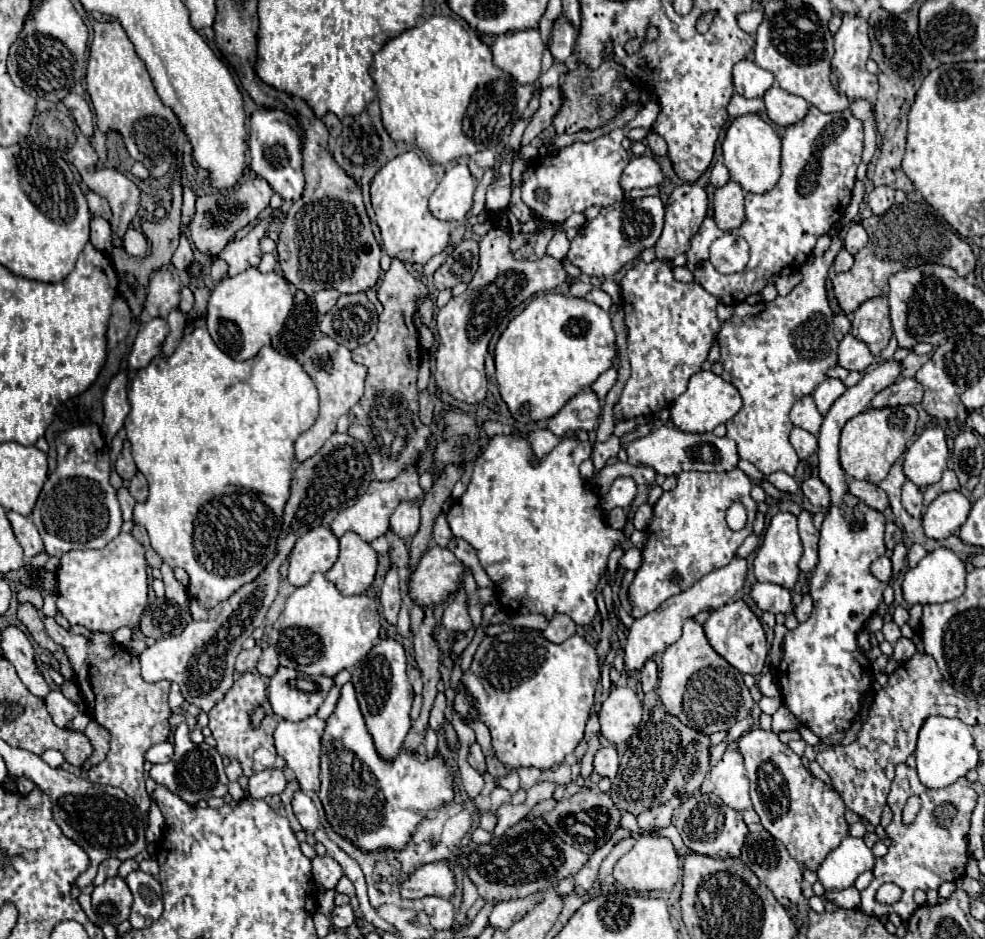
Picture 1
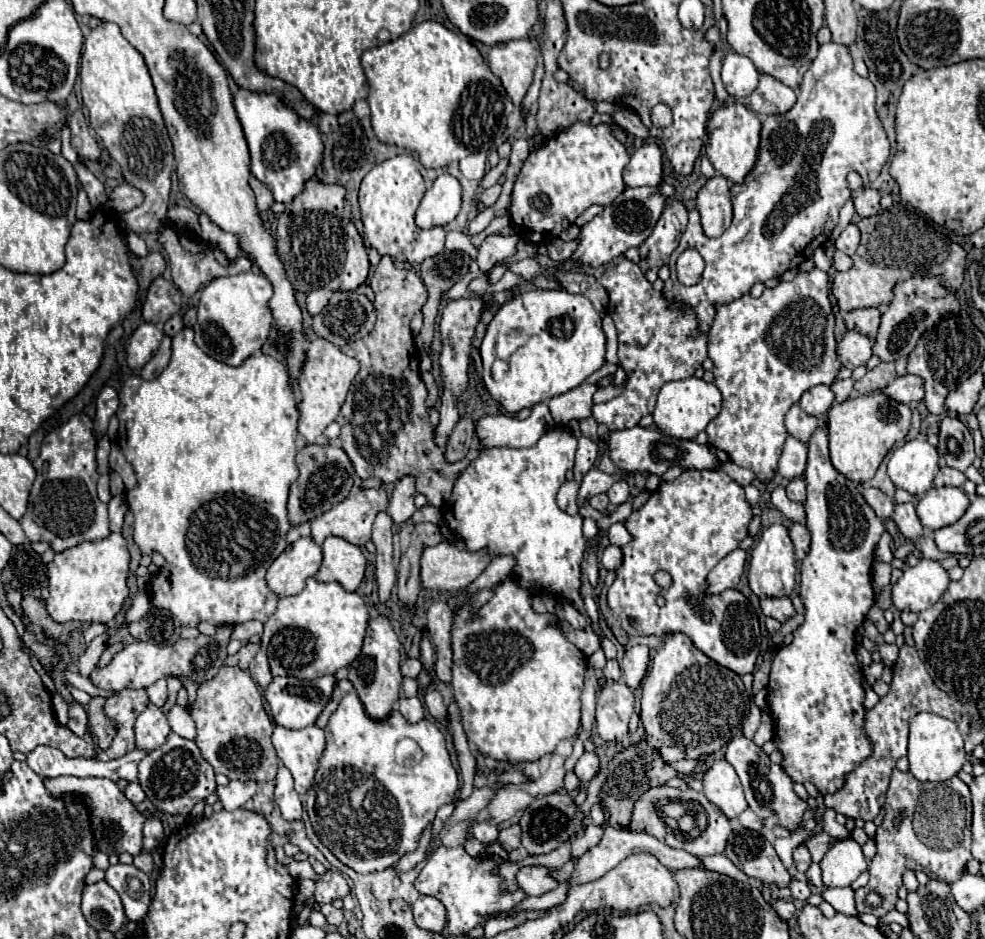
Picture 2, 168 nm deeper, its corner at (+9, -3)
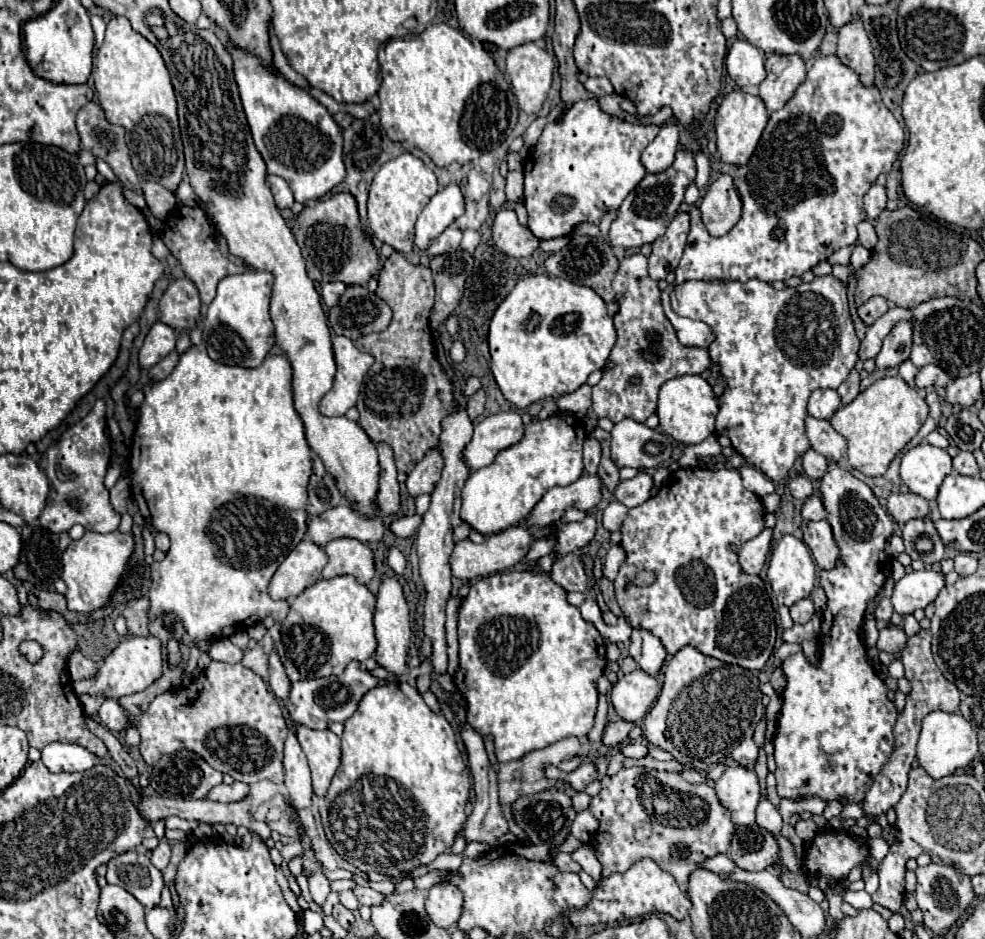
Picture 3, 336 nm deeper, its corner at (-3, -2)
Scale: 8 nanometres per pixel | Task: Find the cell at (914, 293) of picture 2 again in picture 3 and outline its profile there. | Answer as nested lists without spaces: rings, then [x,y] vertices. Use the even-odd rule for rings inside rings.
[[[902,320],[898,322],[890,334],[884,338],[882,350],[876,356],[876,368],[886,370],[892,366],[900,366],[904,360],[910,358],[912,348],[912,334],[914,334],[914,322]]]

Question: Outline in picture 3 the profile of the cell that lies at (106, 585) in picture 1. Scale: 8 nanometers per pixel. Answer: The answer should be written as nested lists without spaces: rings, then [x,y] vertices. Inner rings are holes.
[[[118,530],[108,534],[86,532],[80,540],[72,540],[68,550],[62,556],[62,566],[64,566],[62,580],[68,586],[68,592],[66,592],[68,610],[90,614],[94,610],[108,606],[126,572],[132,552],[134,552],[132,534],[122,534]]]

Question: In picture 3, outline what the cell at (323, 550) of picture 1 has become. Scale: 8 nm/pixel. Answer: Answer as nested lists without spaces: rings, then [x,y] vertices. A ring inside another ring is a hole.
[[[304,538],[278,566],[276,574],[270,580],[268,592],[274,600],[288,600],[302,594],[308,586],[312,586],[322,568],[326,566],[326,552],[314,544],[310,538]]]

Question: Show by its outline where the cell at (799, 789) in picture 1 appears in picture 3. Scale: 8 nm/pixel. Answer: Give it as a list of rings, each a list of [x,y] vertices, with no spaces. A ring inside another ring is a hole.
[[[746,738],[742,740],[742,744],[738,748],[734,748],[732,752],[732,758],[742,764],[742,766],[750,766],[754,768],[756,766],[756,760],[758,760],[758,746],[752,738]]]

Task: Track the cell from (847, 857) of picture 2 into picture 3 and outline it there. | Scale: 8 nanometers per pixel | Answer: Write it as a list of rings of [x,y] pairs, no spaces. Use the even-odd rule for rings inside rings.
[[[822,832],[804,848],[804,868],[812,876],[828,876],[834,882],[844,880],[852,868],[862,866],[864,878],[868,878],[874,868],[870,864],[870,854],[864,842],[858,842],[842,832]]]

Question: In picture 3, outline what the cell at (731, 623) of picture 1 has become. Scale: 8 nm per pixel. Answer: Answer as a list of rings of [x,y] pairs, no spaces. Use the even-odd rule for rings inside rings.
[[[680,468],[660,486],[658,496],[630,508],[626,522],[620,528],[626,562],[614,580],[616,600],[624,618],[632,628],[644,628],[658,636],[664,648],[674,654],[682,646],[694,646],[702,654],[728,664],[738,664],[746,670],[760,670],[774,651],[777,626],[770,596],[758,576],[746,576],[738,568],[736,550],[764,530],[764,506],[752,494],[736,470]],[[640,570],[654,570],[656,582],[646,588],[632,586],[632,578]]]

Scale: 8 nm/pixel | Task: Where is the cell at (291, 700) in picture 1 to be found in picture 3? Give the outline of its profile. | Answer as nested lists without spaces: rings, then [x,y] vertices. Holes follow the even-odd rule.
[[[350,662],[346,670],[340,676],[328,676],[328,678],[318,678],[318,680],[298,680],[290,688],[290,696],[286,700],[288,716],[292,722],[302,724],[306,728],[314,730],[324,730],[332,722],[344,722],[348,720],[356,708],[364,692],[368,692],[374,686],[380,686],[384,682],[376,680],[370,676],[370,672],[362,672],[358,662]]]

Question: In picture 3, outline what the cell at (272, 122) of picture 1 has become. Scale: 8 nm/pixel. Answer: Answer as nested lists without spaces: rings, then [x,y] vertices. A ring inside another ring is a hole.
[[[234,48],[232,58],[234,58],[234,76],[236,76],[238,90],[240,90],[242,106],[244,106],[244,112],[246,112],[246,120],[248,120],[250,132],[254,136],[254,144],[256,144],[258,152],[262,154],[262,158],[268,166],[268,174],[276,174],[276,176],[284,178],[290,184],[290,190],[292,190],[296,202],[322,198],[336,184],[340,184],[346,176],[344,162],[340,158],[342,136],[340,136],[338,124],[328,114],[328,110],[322,104],[318,104],[306,90],[290,84],[280,74],[274,76],[270,70],[266,70],[260,64],[260,60],[256,56]]]

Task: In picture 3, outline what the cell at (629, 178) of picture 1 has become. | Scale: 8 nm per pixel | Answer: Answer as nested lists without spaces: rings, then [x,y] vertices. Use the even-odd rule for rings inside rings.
[[[666,124],[642,152],[642,164],[648,174],[660,174],[674,164],[674,154],[678,148],[678,128],[676,124]]]

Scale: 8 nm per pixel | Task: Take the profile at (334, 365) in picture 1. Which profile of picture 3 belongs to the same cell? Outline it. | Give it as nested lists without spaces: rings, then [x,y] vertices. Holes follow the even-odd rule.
[[[332,338],[336,376],[332,390],[320,400],[320,414],[324,416],[344,416],[358,398],[364,374],[374,364],[374,358],[360,352],[348,338]]]

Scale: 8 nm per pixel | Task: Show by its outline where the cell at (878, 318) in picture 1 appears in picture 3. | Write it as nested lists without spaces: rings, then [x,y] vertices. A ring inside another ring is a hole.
[[[876,296],[876,298],[870,298],[866,304],[858,306],[858,316],[862,318],[862,322],[864,322],[866,326],[872,326],[872,324],[874,324],[880,316],[884,316],[888,310],[890,310],[890,304],[888,304],[884,298]]]

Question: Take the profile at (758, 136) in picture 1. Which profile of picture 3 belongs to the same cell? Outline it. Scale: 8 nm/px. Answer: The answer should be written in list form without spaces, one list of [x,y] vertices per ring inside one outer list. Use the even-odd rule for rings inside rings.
[[[742,90],[726,94],[716,112],[716,120],[714,120],[716,144],[718,144],[722,162],[734,164],[734,166],[744,166],[752,158],[766,124],[768,124],[768,110],[758,96],[746,94]]]

